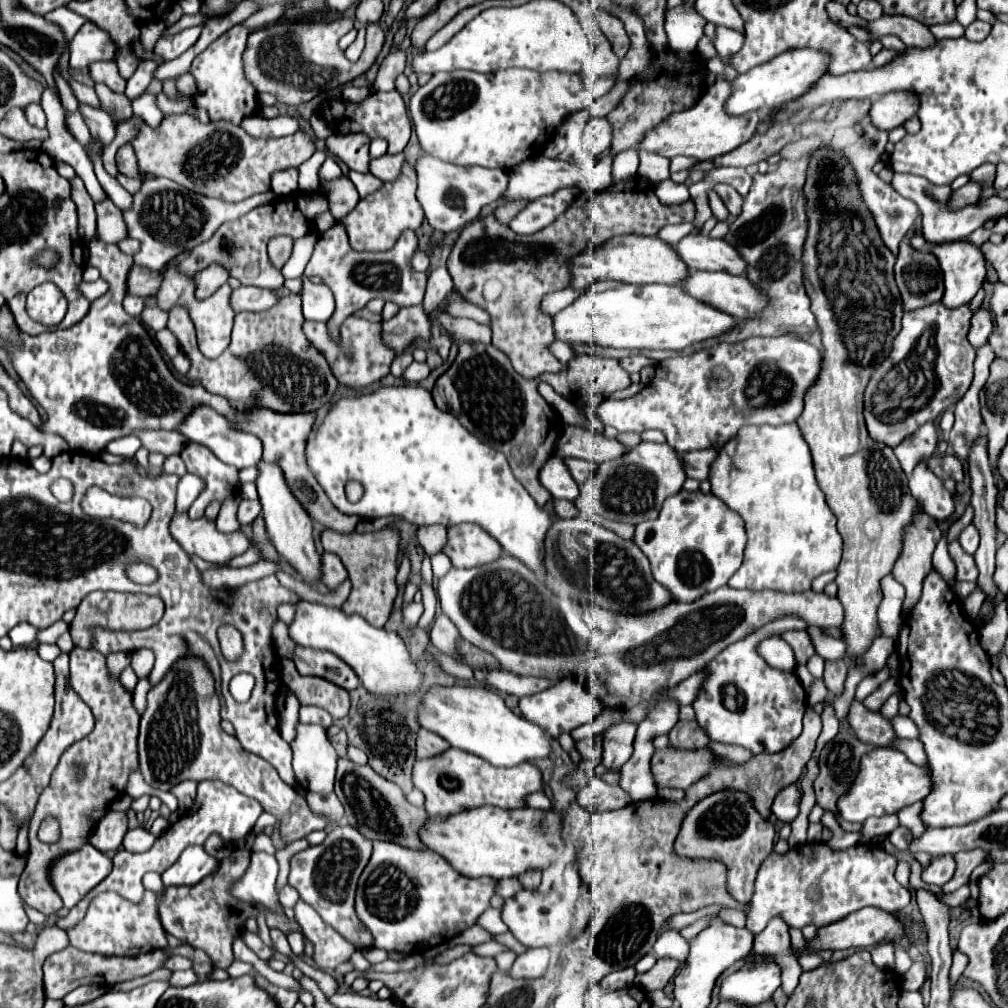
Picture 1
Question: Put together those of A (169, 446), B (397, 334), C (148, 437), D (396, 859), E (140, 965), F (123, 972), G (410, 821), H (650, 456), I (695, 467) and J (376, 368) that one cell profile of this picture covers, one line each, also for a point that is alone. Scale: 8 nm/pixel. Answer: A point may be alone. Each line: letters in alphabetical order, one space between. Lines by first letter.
A C
B
D
E F
G
H
I
J

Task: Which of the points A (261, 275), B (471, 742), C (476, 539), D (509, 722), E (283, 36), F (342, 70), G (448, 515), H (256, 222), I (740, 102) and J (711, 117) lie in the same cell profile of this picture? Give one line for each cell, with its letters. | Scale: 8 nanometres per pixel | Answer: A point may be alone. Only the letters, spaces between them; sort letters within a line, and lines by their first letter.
A H
B D
C
E F
G
I
J

